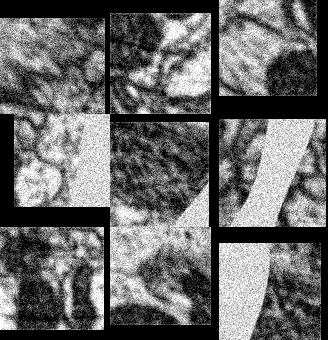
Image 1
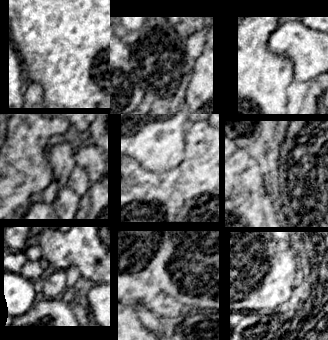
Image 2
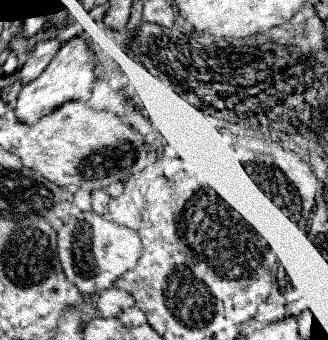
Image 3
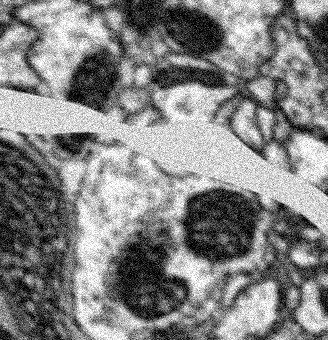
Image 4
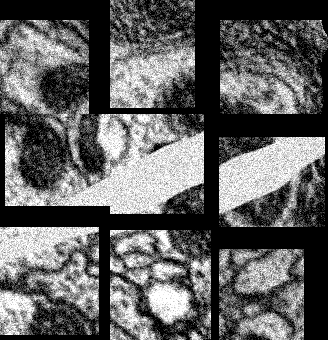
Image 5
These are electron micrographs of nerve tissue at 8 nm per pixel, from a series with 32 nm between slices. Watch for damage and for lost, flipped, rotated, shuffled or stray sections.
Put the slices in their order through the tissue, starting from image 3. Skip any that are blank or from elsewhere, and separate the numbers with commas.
3, 2, 5, 4, 1

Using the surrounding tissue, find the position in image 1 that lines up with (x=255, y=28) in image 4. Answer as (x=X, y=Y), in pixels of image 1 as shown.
(x=20, y=54)

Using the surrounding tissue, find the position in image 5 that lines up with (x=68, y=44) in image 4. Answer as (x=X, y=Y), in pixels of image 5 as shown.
(x=19, y=62)

